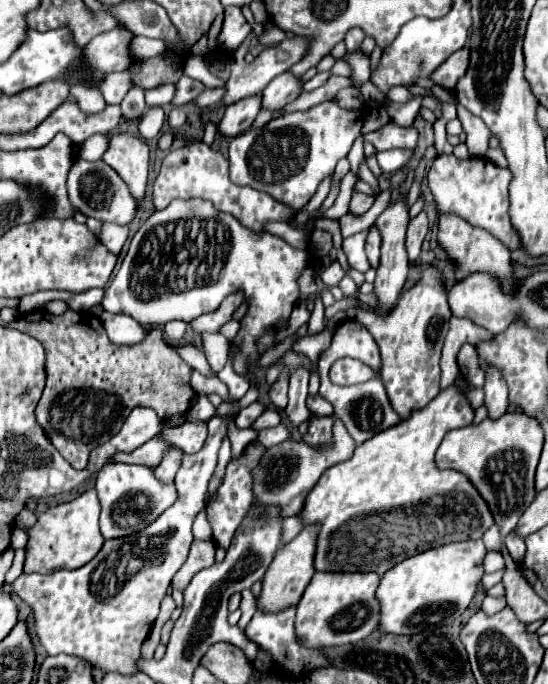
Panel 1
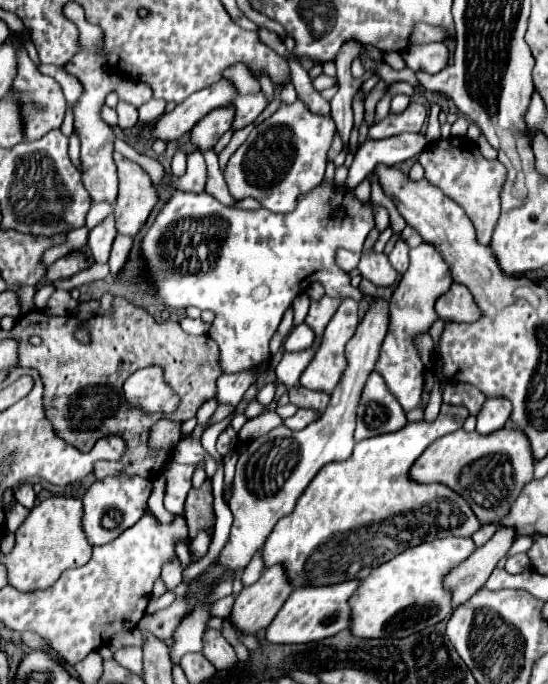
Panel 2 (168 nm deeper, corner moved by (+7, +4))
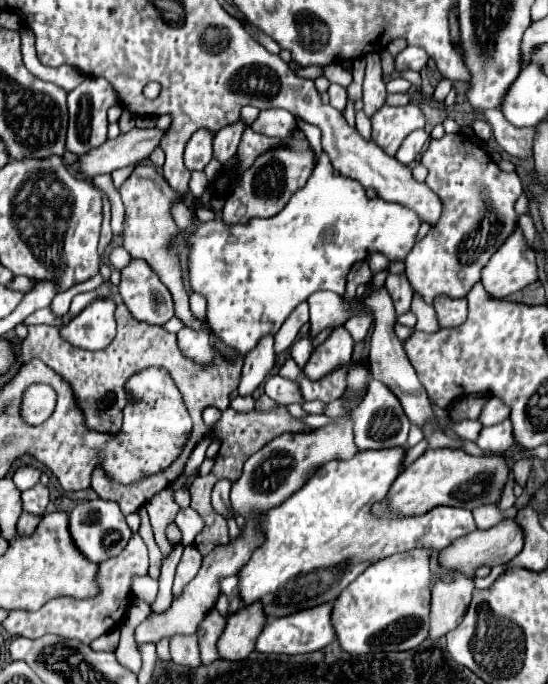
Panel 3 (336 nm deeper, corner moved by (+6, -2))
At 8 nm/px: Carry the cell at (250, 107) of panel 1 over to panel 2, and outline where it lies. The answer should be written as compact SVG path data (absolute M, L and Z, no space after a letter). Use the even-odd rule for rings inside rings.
M233 105L213 109L191 129L191 141L197 145L197 149L213 147L219 141L219 137L231 129L233 119L235 119Z

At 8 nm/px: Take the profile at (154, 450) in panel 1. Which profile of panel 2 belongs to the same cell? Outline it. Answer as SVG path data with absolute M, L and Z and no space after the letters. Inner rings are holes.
M167 417L157 419L157 423L153 423L151 431L149 431L149 445L153 449L173 449L177 445L177 439L181 437L181 421L173 421Z

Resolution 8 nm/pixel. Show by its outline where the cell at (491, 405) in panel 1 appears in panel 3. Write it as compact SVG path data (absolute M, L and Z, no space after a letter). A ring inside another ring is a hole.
M498 423L492 427L484 427L480 431L480 437L476 441L476 445L486 451L486 453L502 453L508 451L514 445L514 435L512 435L512 423Z

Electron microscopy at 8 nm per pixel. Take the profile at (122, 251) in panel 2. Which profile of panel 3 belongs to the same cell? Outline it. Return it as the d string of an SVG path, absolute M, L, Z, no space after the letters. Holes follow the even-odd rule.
M132 259L132 263L122 269L122 283L118 291L138 321L164 325L170 317L174 317L170 291L140 259Z

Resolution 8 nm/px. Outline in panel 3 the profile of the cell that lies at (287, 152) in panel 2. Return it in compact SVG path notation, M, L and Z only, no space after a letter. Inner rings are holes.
M296 131L294 139L288 139L286 147L266 151L256 159L256 163L242 175L236 191L226 199L222 209L222 221L226 225L248 223L254 217L274 217L284 209L292 193L306 185L314 169L314 153L302 131Z

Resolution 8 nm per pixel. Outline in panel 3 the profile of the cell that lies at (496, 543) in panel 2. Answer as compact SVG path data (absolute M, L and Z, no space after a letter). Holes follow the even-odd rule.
M435 553L430 559L431 572L436 577L448 577L452 575L452 583L438 581L432 589L432 601L430 601L430 633L428 639L440 639L466 615L466 607L470 605L470 597L474 591L472 575L462 575L456 571L446 571L438 569L437 554Z

